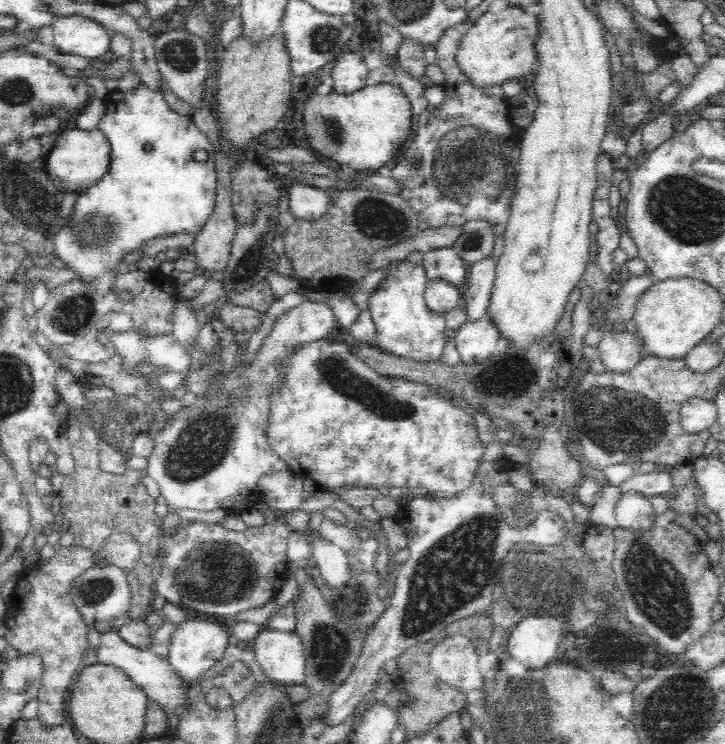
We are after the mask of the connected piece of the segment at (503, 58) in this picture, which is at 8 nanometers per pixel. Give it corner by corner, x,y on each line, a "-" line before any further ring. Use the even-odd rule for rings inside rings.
508,2
506,8
497,13
486,11
477,18
474,25
460,38
454,56
456,67
462,71
462,76
466,77
466,81
470,82
474,89
480,91
501,87
502,84
512,82
512,80
523,84
527,88
539,63
538,39
541,30
542,21
539,14
530,12
530,10
526,10
517,4

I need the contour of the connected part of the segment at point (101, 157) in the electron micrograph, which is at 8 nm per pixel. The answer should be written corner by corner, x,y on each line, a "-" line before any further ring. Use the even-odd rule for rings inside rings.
78,127
67,131
60,130
54,136
53,144
50,149
44,153
40,161
40,168
46,168
45,174
53,182
63,194
80,194
97,184
102,176
106,175
107,169
110,167
111,150
106,137
100,130
80,130

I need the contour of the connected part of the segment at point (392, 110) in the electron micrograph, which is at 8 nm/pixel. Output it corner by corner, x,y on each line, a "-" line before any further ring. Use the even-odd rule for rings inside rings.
346,52
332,69
333,91
327,95
314,94
304,107
303,127
312,150
348,166
358,174
376,174
390,164
410,138
413,110
410,99
399,85
380,83
365,86
366,65
356,52

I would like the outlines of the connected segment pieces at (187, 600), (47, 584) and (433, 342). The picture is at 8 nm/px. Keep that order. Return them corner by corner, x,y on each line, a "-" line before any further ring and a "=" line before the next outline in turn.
279,515
271,524
264,522
257,527
247,526
244,531
226,529
218,523
185,523
177,528
176,534
163,538
160,550
161,575
155,583
155,592
162,594
170,604
210,616
234,616
250,608
260,608
277,597
289,575
287,542
291,531
284,518
=
112,532
98,548
86,548
74,544
66,547
61,543
54,546
50,558
39,561
17,576
16,586
6,602
4,623
6,645
26,655
36,655
42,660
44,673
40,682
38,717
44,726
54,727
68,722
65,706
73,678
84,670
84,658
91,653
89,626
80,614
73,599
73,584
88,570
100,562
110,563
126,572
137,568
140,562
140,543
133,534
=
399,262
386,272
384,280
370,300
376,336
373,345
398,358
422,362
439,360
446,338
450,335
444,315
433,314
425,304
427,280
422,265

